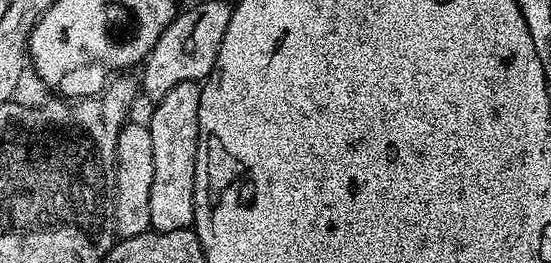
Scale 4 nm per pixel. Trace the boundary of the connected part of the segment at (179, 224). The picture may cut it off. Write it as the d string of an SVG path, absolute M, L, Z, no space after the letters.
M183 81L167 93L167 97L156 100L153 116L147 119L151 133L151 149L155 156L155 178L151 180L151 221L150 228L155 231L174 231L190 229L195 213L195 165L197 164L197 146L199 145L199 97L201 83Z

